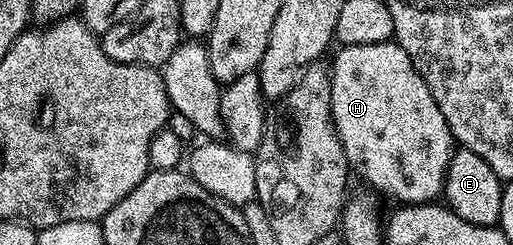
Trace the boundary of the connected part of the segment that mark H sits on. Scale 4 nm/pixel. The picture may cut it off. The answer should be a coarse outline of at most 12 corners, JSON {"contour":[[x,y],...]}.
{"contour":[[396,41],[342,46],[350,168],[401,205],[444,192],[455,140]]}

